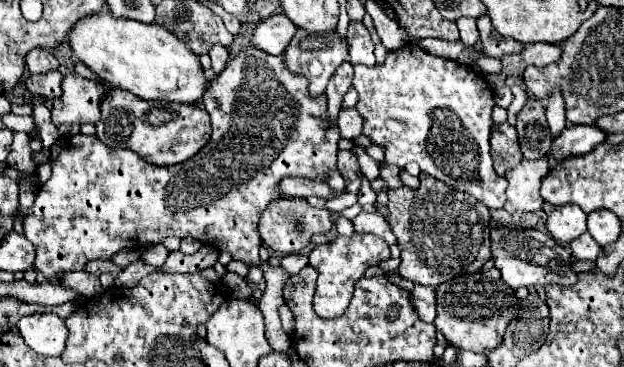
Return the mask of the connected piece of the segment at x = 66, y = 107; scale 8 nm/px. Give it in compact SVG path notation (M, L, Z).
M78 74L62 80L62 96L52 104L52 124L96 124L100 120L100 100L106 86L98 86Z

